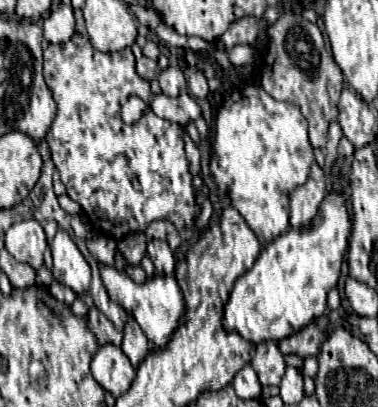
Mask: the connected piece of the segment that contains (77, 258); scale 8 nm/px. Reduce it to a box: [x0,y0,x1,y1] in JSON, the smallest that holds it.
[52,230,90,294]

